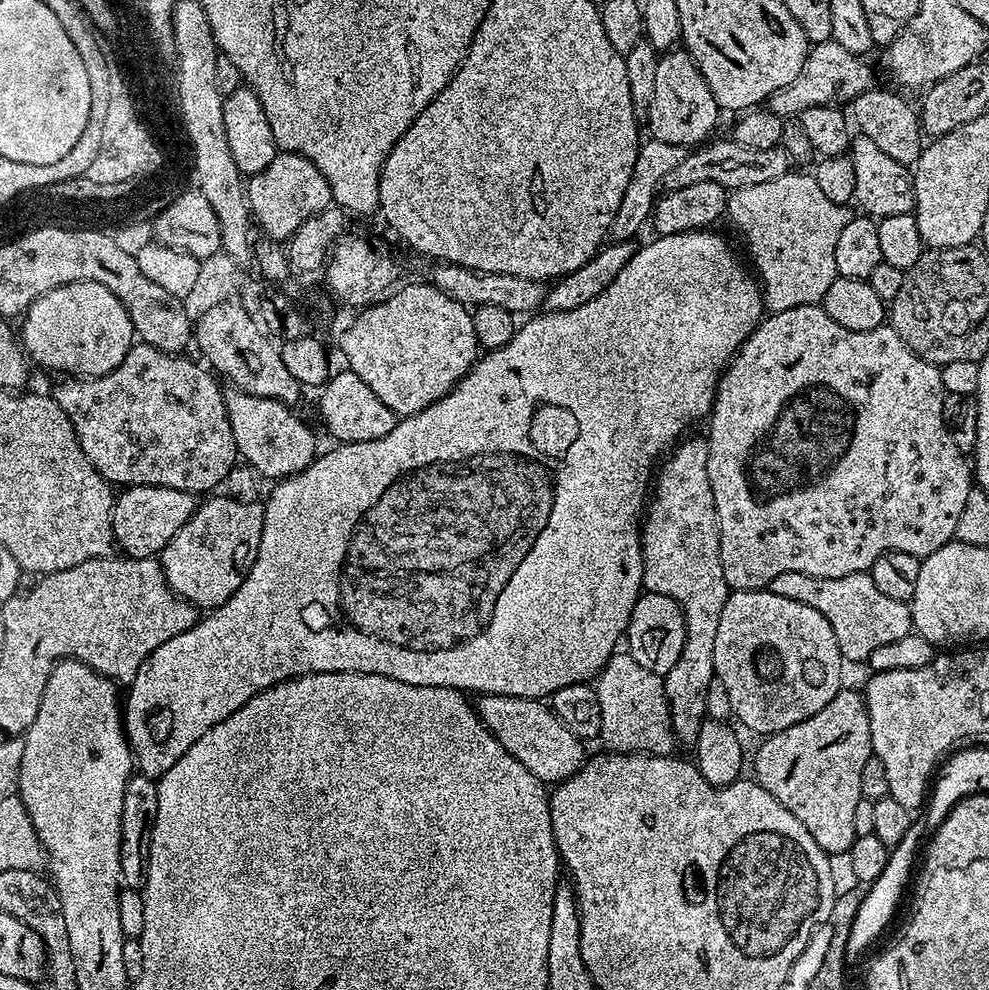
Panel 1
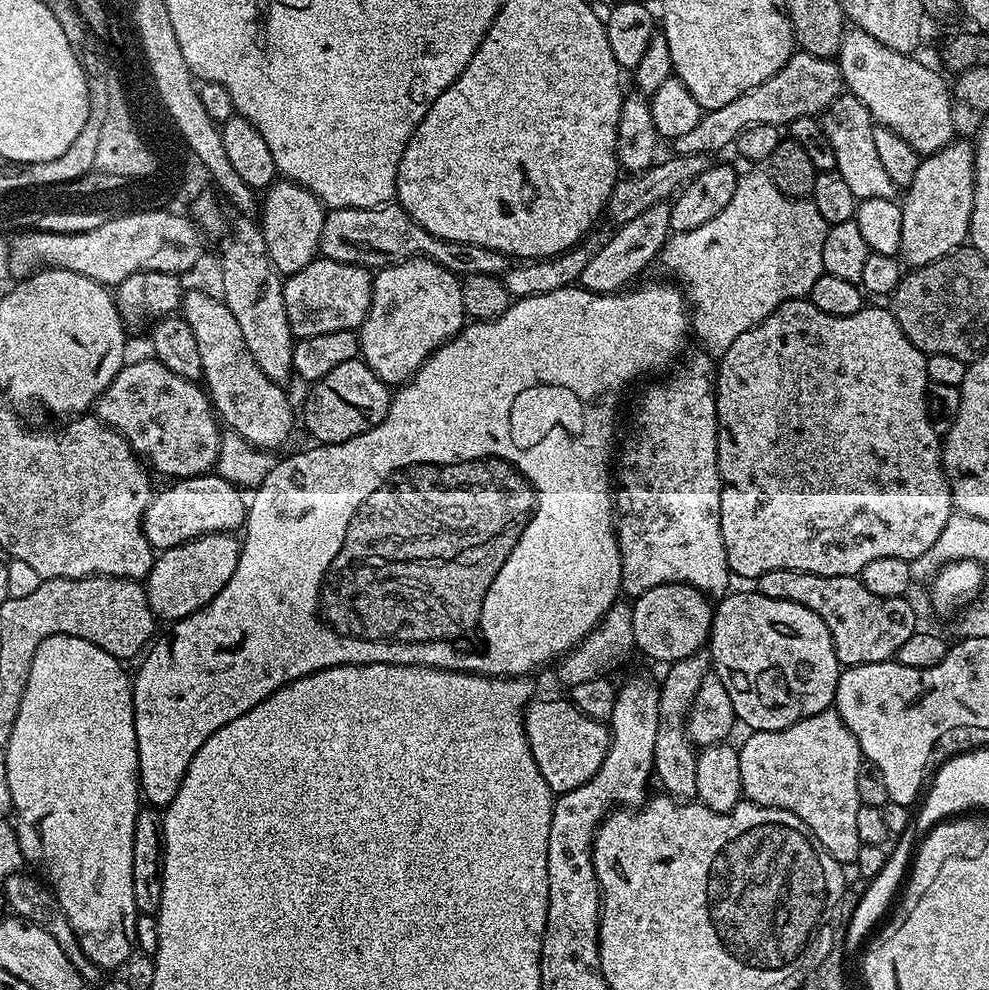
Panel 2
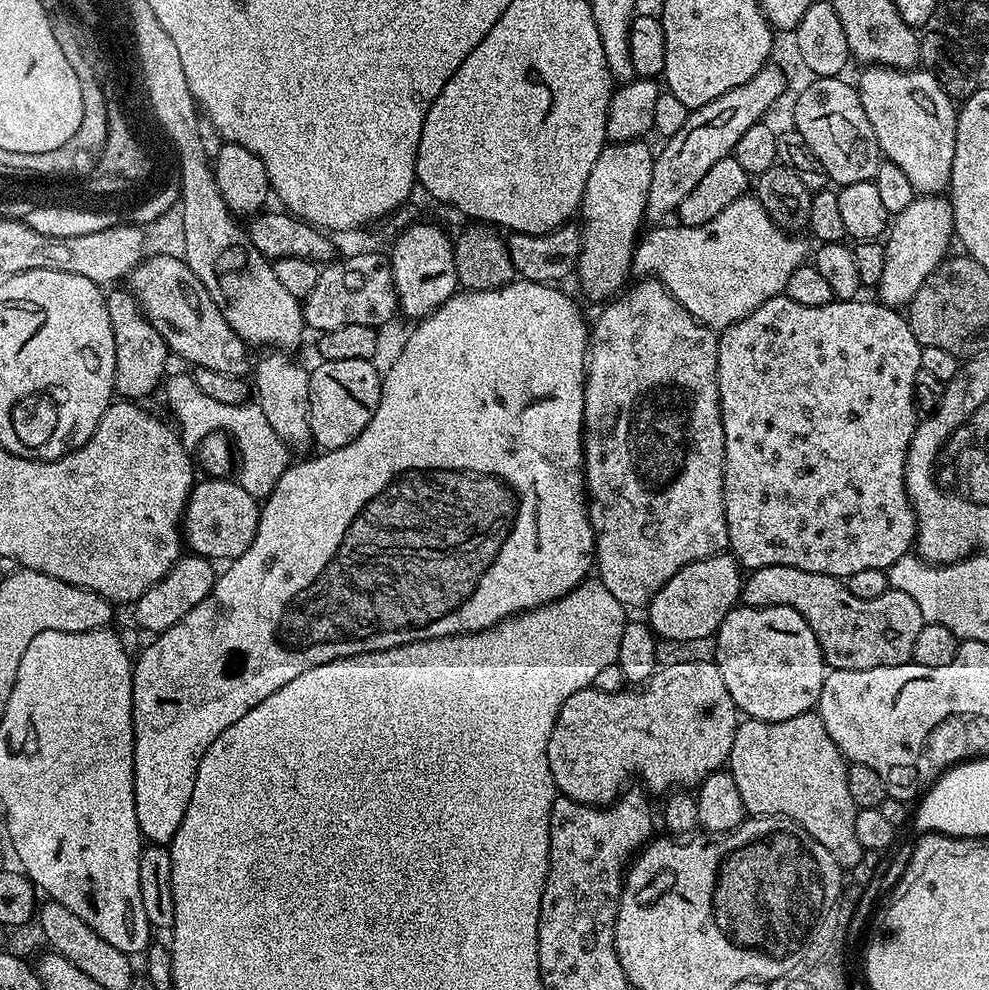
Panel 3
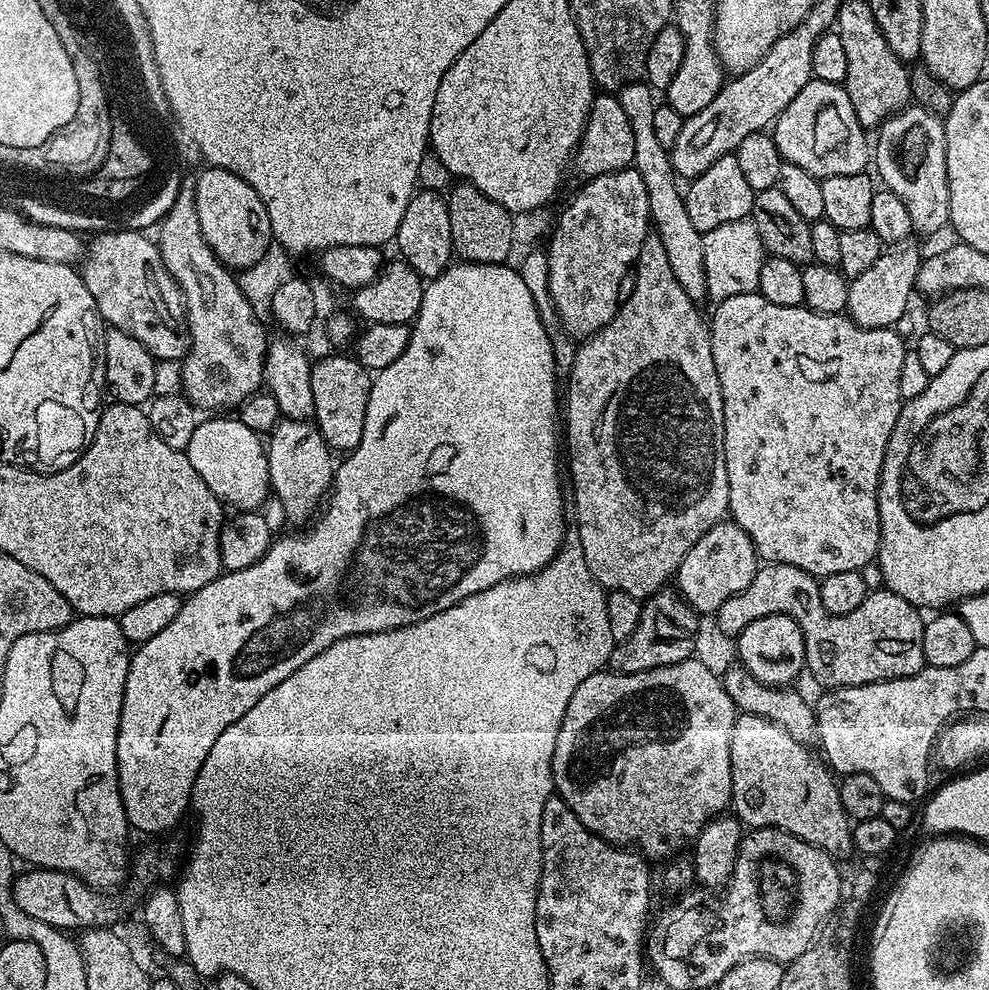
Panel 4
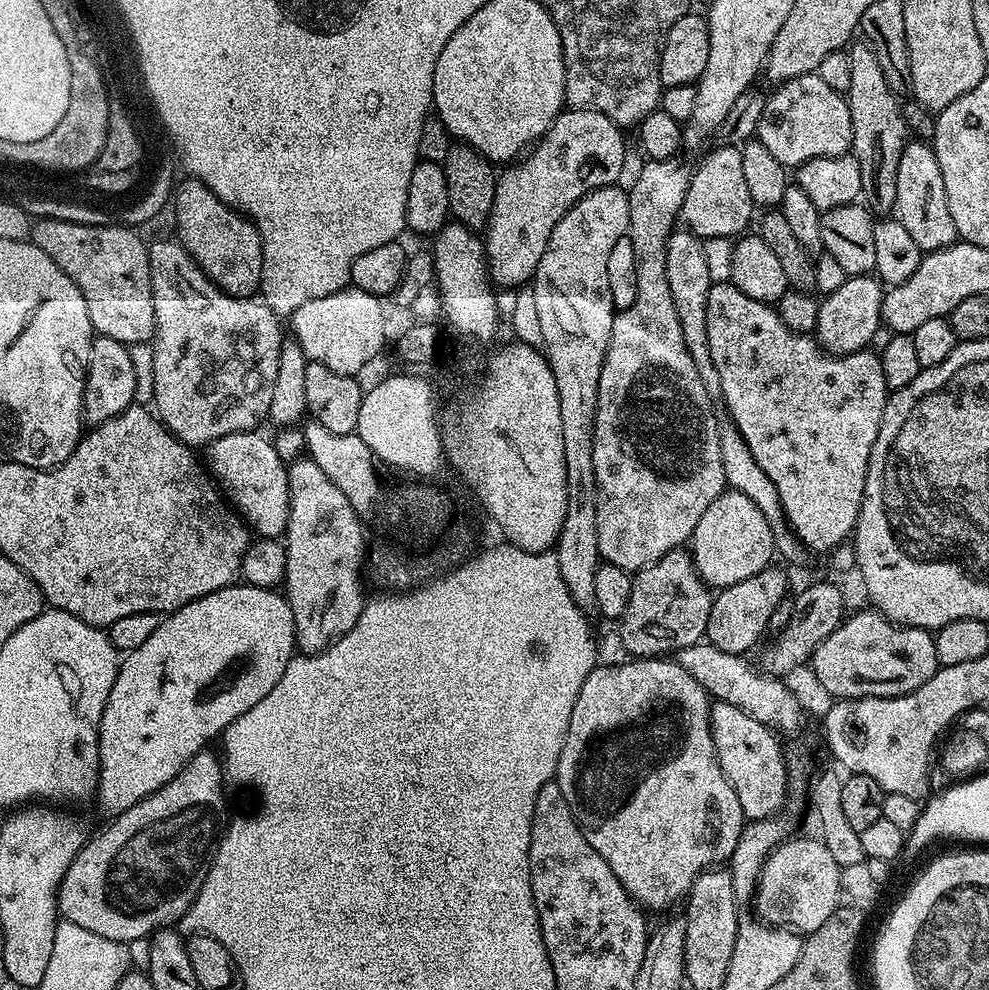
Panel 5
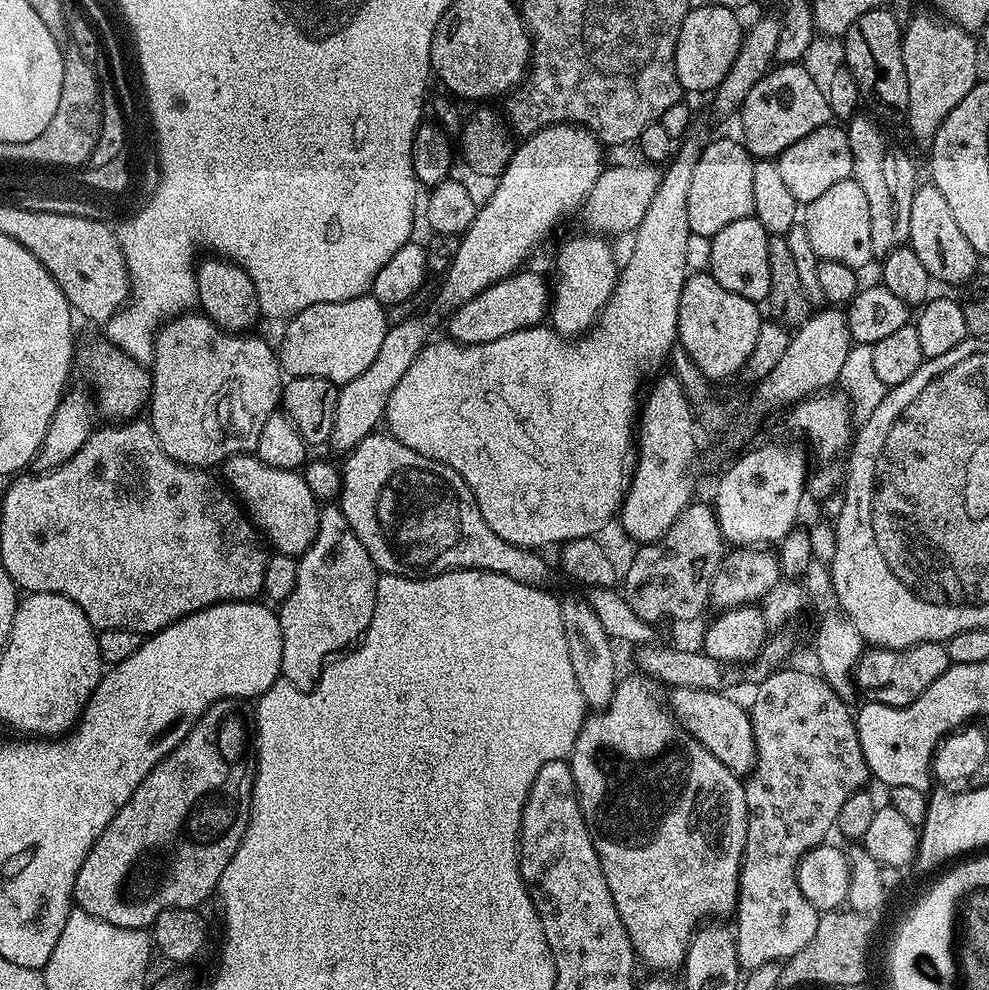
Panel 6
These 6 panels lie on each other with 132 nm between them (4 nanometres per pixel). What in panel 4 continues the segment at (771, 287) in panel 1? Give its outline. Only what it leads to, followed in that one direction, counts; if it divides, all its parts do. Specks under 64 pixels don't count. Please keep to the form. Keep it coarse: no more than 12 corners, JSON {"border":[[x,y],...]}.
{"border":[[752,219],[703,233],[709,301],[759,289]]}

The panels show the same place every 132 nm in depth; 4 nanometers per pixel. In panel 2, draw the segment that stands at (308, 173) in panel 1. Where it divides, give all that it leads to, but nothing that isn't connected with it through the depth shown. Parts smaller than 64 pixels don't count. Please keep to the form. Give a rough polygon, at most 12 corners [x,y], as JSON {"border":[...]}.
{"border":[[283,178],[258,208],[281,277],[317,259],[322,201]]}

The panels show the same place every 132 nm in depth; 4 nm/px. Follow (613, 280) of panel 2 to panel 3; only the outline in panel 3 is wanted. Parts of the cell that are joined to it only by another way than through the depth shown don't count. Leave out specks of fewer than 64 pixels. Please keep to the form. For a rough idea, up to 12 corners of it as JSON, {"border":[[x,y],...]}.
{"border":[[766,66],[663,141],[645,217],[660,222],[784,92]]}

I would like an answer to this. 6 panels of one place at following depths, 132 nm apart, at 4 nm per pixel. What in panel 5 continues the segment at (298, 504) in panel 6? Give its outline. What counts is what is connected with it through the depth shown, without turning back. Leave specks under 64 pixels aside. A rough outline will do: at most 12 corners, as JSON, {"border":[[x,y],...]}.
{"border":[[259,431],[207,445],[207,467],[260,538],[287,533],[288,464]]}

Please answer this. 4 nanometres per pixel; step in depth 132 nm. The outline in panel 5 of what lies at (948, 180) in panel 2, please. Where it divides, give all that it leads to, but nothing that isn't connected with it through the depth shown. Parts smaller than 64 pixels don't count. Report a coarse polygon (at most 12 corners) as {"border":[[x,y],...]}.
{"border":[[849,276],[820,300],[815,339],[833,356],[865,351],[885,285]]}

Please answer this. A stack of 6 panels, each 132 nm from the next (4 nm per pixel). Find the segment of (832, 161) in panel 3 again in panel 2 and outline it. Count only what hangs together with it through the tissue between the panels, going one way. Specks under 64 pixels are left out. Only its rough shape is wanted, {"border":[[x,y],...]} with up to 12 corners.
{"border":[[840,95],[822,114],[836,171],[857,201],[893,199],[863,102]]}

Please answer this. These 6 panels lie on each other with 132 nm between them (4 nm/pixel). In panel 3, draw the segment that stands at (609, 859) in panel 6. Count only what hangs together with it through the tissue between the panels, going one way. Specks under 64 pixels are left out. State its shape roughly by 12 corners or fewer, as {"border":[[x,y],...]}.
{"border":[[716,663],[570,694],[559,795],[607,806],[727,765],[738,709]]}

